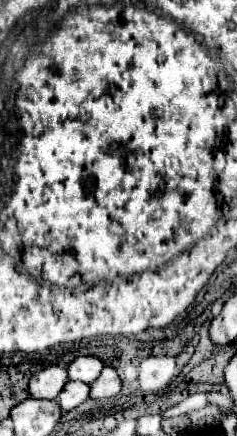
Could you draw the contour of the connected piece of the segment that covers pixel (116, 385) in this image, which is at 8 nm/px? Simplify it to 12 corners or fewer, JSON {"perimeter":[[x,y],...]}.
{"perimeter":[[103,367],[91,383],[91,399],[115,397],[121,379],[113,367]]}

